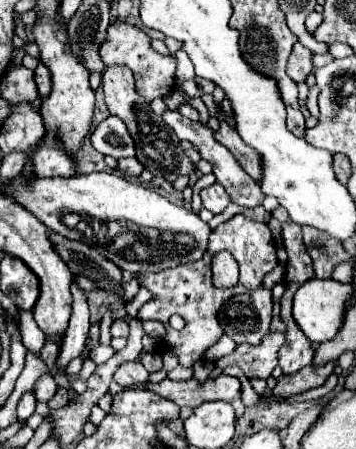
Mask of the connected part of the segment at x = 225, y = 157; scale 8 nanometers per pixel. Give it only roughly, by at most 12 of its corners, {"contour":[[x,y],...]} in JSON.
{"contour":[[171,109],[161,119],[213,165],[233,203],[263,203],[259,183],[213,131]]}

